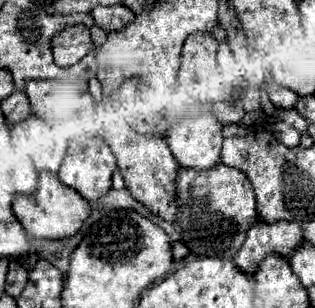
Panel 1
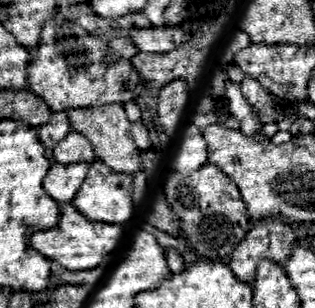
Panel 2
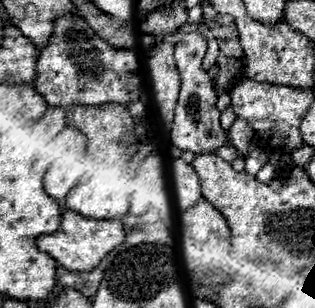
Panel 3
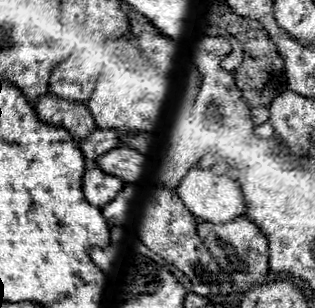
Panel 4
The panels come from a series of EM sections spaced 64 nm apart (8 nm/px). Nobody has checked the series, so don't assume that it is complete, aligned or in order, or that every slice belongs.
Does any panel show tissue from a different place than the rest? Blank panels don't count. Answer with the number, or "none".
none

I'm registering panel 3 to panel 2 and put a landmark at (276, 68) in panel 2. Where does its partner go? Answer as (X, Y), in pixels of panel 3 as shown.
(265, 101)

